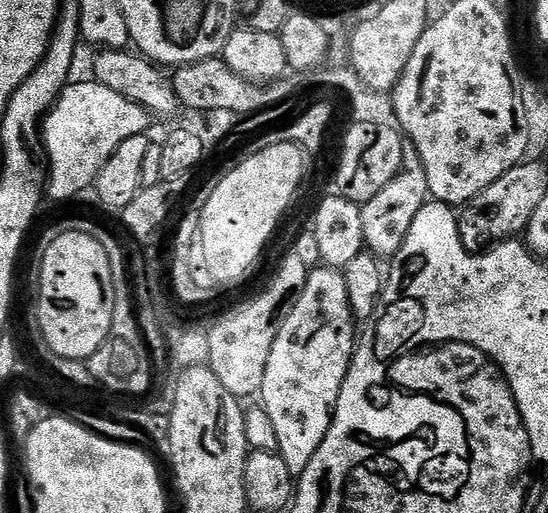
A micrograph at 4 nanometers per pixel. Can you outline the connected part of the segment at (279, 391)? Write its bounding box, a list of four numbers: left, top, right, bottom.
[258,265,358,477]

